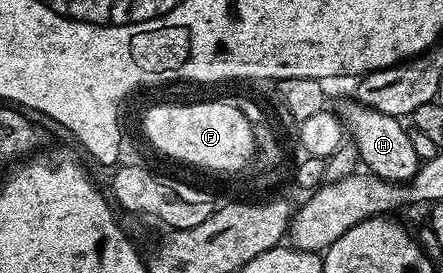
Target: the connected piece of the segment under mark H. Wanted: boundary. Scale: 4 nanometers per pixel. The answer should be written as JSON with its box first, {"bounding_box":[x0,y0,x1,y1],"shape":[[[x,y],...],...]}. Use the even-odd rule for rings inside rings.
{"bounding_box":[341,101,421,183],"shape":[[[350,101],[341,110],[341,122],[345,128],[346,134],[349,136],[350,142],[355,146],[359,153],[359,162],[370,174],[388,179],[394,183],[406,183],[408,179],[413,178],[419,172],[419,164],[421,160],[417,157],[417,153],[413,149],[413,141],[411,140],[411,131],[406,126],[402,127],[400,120],[394,115],[386,115],[377,109],[367,107],[364,103],[358,101]]]}

